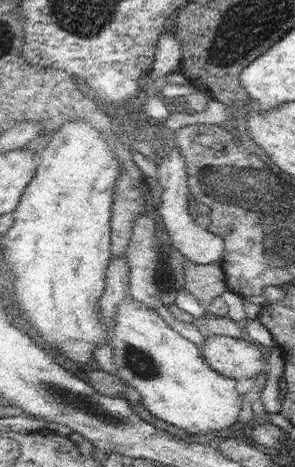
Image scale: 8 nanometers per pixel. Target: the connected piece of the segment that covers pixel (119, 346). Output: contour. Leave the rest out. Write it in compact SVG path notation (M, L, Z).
M126 297L125 300L118 306L118 312L116 312L116 322L114 322L114 328L110 341L114 347L114 365L118 367L118 373L123 382L130 383L130 385L136 388L138 394L141 396L141 402L154 416L176 425L180 428L184 428L189 433L198 434L198 436L204 436L204 434L216 435L215 441L228 436L229 431L232 429L232 425L238 421L238 412L242 410L242 398L240 393L236 390L236 379L220 374L216 369L212 368L204 356L200 354L201 349L194 344L191 340L184 338L179 332L176 332L171 326L166 324L166 321L160 316L159 312L152 308L146 308L146 306L136 303L132 298Z

